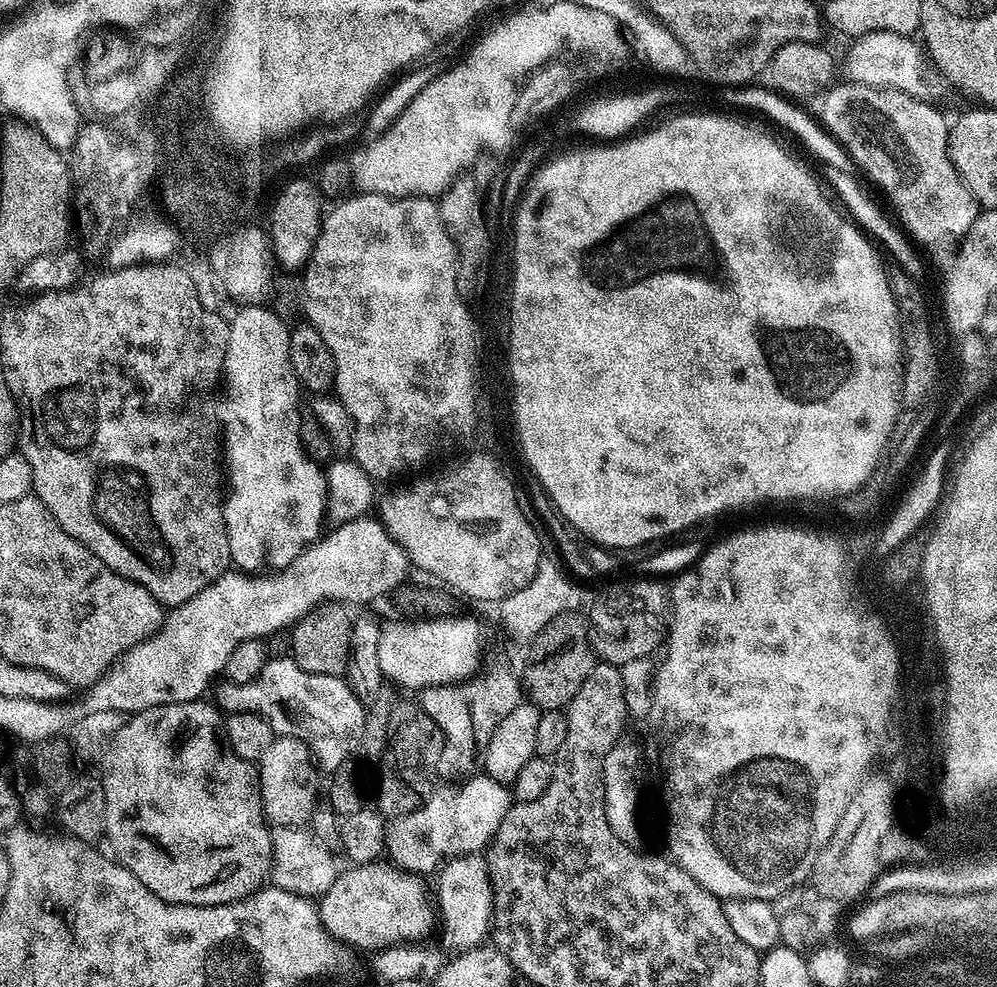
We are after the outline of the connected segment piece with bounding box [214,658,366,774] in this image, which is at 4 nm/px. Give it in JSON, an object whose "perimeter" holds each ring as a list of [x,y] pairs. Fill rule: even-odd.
{"perimeter":[[[272,658],[262,670],[262,674],[258,674],[258,678],[245,684],[223,683],[215,685],[214,700],[225,713],[249,712],[261,716],[270,724],[276,736],[289,736],[300,740],[312,752],[312,759],[321,773],[333,774],[338,771],[344,763],[350,760],[351,752],[355,753],[360,747],[360,739],[364,733],[366,705],[355,696],[354,690],[344,678],[326,674],[310,674],[302,670],[302,666],[298,666],[298,662],[294,659]]]}

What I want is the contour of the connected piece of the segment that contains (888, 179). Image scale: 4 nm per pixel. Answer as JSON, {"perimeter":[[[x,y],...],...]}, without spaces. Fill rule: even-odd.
{"perimeter":[[[851,82],[841,83],[833,83],[819,97],[818,119],[821,125],[828,129],[839,144],[844,145],[851,163],[856,163],[878,187],[884,188],[889,202],[900,215],[899,223],[917,245],[960,242],[975,221],[978,205],[948,152],[949,121],[944,121],[938,109],[931,108],[926,101],[919,100],[919,95],[911,92]]]}

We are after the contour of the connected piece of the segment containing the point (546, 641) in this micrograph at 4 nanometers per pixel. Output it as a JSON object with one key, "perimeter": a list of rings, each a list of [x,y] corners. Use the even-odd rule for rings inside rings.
{"perimeter":[[[579,611],[558,614],[527,645],[528,661],[522,672],[522,688],[527,699],[546,712],[567,709],[568,703],[578,694],[582,682],[592,673],[598,657],[592,651],[590,625]]]}

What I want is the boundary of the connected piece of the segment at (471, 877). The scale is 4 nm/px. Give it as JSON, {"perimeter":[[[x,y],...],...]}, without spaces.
{"perimeter":[[[469,854],[466,856],[451,857],[439,869],[438,877],[440,881],[437,882],[436,888],[434,884],[434,900],[438,905],[438,914],[442,919],[442,924],[448,928],[453,928],[456,931],[458,939],[464,943],[465,949],[475,948],[481,943],[480,940],[489,935],[490,925],[492,923],[492,883],[488,877],[488,862],[483,855]]]}

